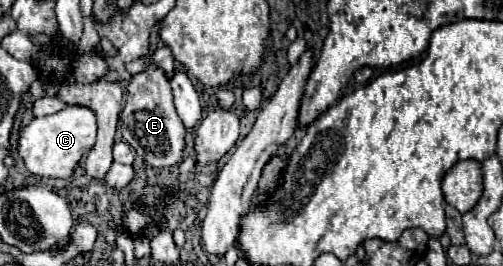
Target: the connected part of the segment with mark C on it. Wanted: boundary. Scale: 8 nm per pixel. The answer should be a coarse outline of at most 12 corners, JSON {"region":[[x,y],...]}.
{"region":[[94,112],[34,118],[18,138],[30,174],[72,178],[96,140]]}

